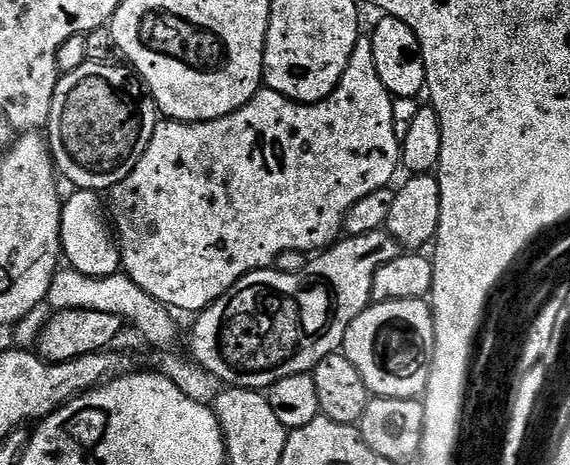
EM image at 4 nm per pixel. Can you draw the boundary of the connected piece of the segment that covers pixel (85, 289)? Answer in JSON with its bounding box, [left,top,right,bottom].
[46,268,178,348]

